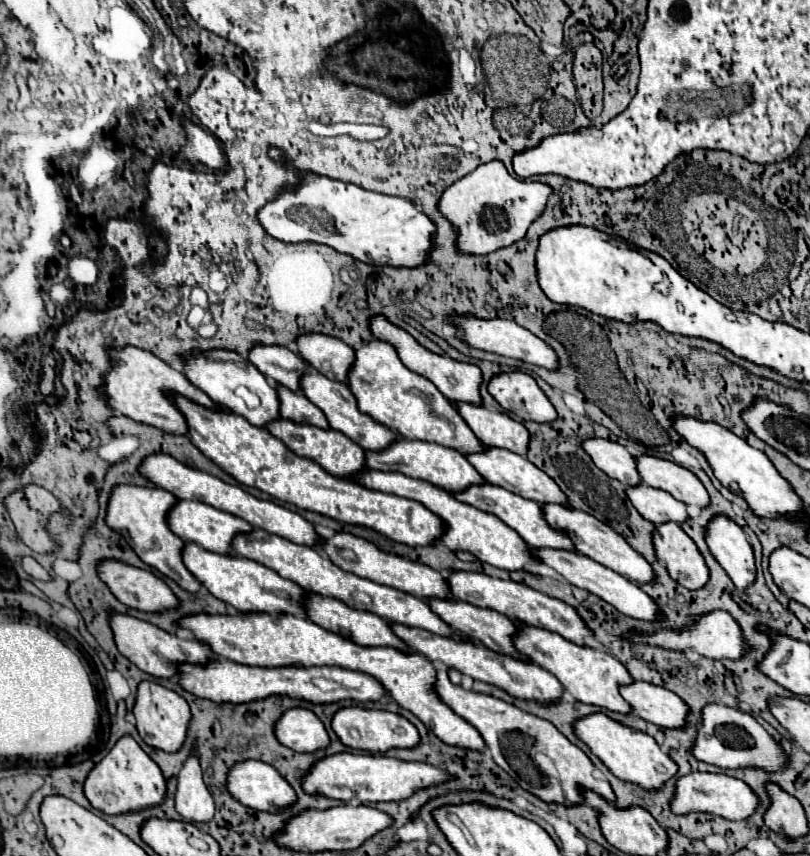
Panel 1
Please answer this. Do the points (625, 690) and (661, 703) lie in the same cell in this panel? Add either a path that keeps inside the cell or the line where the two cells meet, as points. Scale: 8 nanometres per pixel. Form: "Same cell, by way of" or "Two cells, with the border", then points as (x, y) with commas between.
Same cell, by way of (643, 688)

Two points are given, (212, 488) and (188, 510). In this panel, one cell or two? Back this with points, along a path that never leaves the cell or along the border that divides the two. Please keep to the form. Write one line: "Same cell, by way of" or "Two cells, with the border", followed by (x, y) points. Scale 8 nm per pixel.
Two cells, with the border (178, 500), (195, 499), (195, 501), (202, 501), (204, 504), (215, 507), (215, 509), (231, 513), (235, 517), (240, 517)

